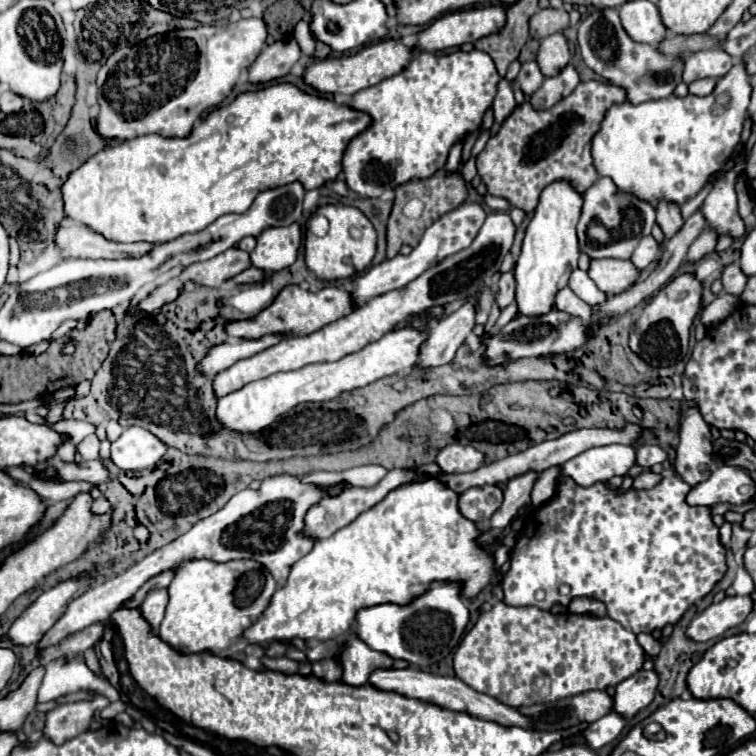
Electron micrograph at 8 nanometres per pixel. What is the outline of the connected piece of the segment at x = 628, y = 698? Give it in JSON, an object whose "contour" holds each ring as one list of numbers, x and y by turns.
{"contour":[[638,670,636,674,632,674,630,678,626,678,616,686,614,712,630,720,638,710,646,708,652,702,656,688,658,688,658,674,654,670,650,672]]}

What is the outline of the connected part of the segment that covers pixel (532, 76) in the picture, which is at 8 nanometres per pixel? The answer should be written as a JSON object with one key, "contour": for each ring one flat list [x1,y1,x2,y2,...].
{"contour":[[532,60,532,62,524,62,522,64,522,70,520,70,520,74,518,74,516,80,518,80,522,92,530,96,530,94,534,94,542,86,544,74,540,72,540,66]]}

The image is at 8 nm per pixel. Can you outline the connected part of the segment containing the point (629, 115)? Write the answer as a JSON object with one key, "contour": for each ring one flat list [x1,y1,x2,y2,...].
{"contour":[[738,62,722,78,720,94,728,96,720,95,717,100,714,94,704,98,688,94,686,98,668,96,638,106,630,102,616,104,606,112,602,128,592,140,598,174,610,176,618,188,630,190,654,206,658,200,682,204,698,194,708,178,726,164,740,140,750,92,748,74,742,72,742,62]]}

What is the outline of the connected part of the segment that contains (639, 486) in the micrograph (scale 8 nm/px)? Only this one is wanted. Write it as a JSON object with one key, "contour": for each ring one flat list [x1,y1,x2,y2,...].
{"contour":[[644,470,638,478,634,478,634,490,648,490,648,488,654,488,658,482,662,480,660,474,652,474,650,470]]}

